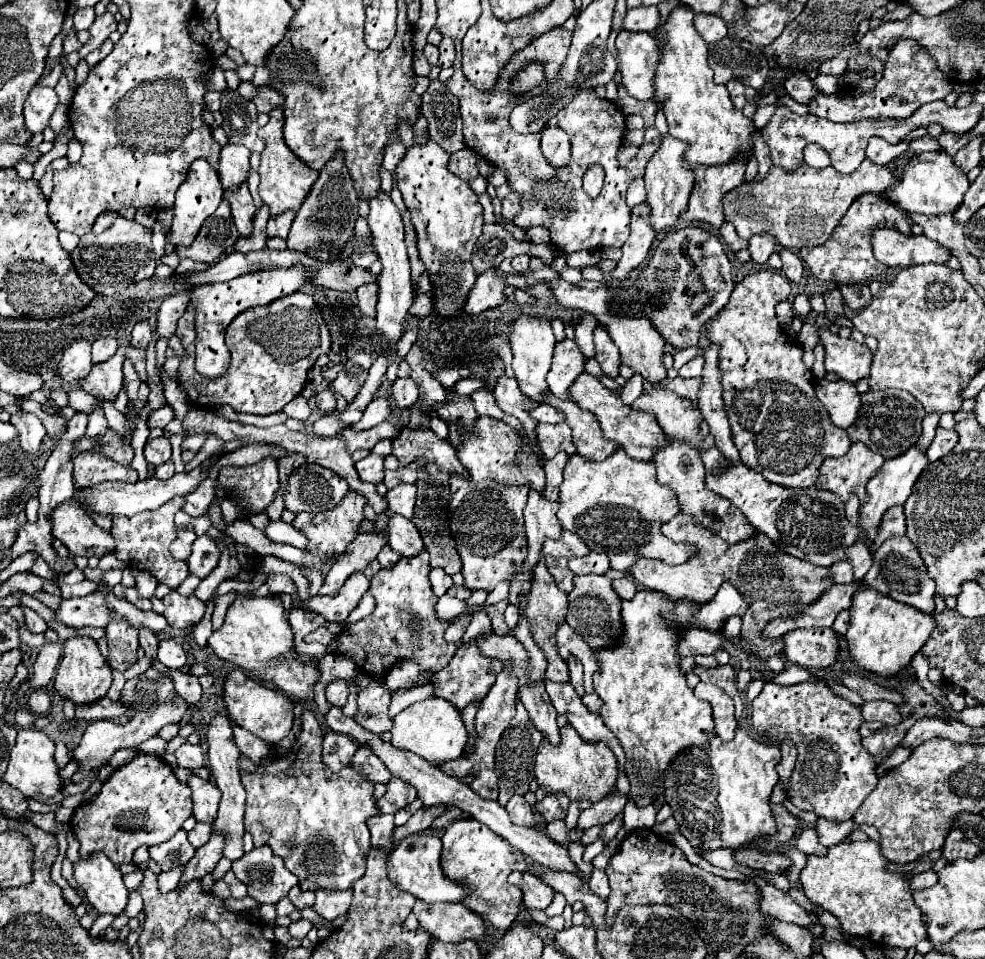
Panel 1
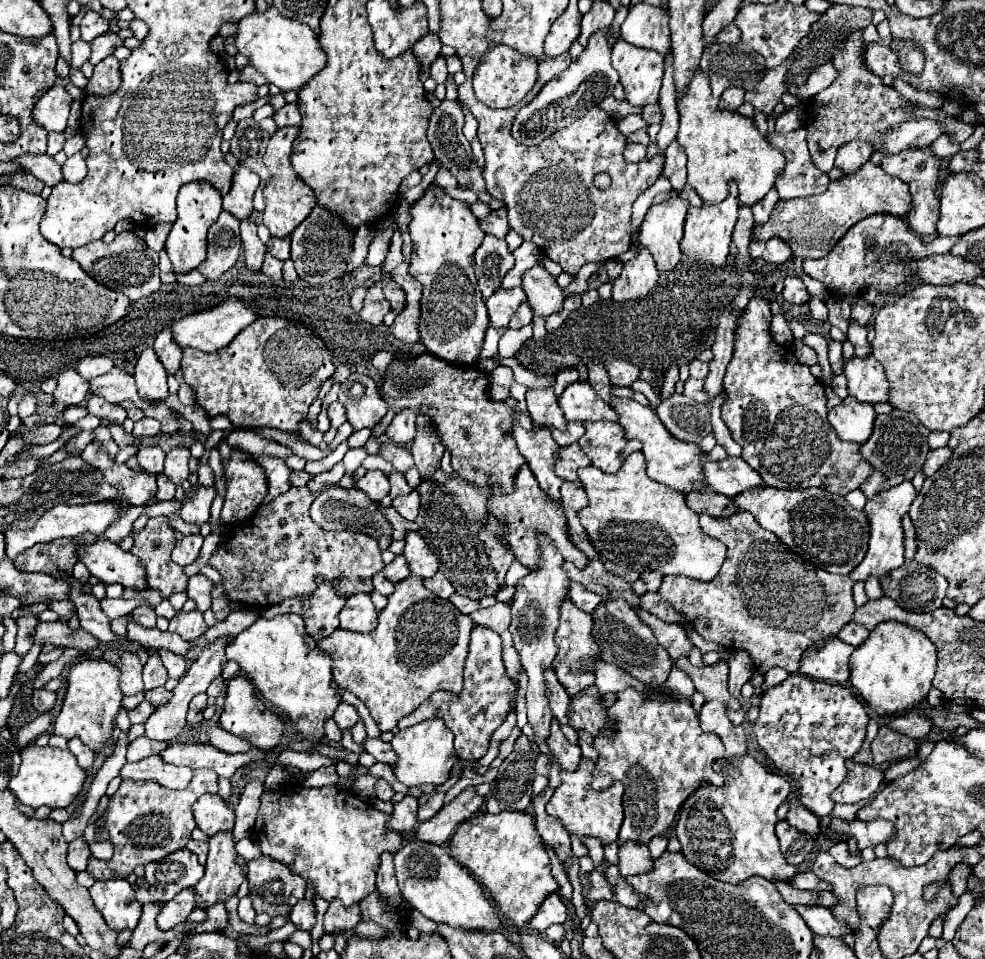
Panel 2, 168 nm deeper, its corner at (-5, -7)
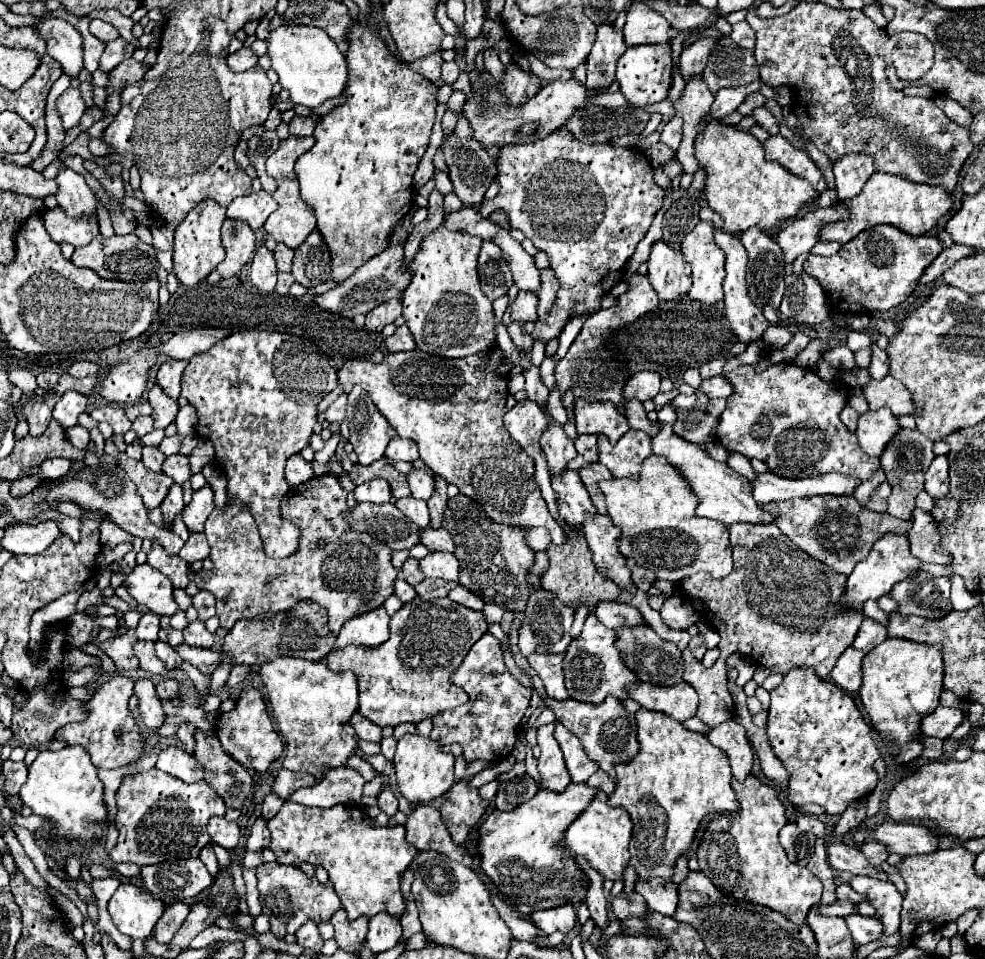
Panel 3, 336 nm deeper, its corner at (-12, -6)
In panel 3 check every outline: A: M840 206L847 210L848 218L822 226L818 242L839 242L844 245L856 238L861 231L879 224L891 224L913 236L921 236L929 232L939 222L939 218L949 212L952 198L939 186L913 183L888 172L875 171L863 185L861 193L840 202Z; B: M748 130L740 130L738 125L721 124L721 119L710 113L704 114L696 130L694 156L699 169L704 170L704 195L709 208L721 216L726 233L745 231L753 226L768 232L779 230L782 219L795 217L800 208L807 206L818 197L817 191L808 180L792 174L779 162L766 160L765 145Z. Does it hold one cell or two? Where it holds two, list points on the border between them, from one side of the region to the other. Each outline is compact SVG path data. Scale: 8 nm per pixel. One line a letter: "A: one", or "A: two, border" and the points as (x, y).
A: one
B: one

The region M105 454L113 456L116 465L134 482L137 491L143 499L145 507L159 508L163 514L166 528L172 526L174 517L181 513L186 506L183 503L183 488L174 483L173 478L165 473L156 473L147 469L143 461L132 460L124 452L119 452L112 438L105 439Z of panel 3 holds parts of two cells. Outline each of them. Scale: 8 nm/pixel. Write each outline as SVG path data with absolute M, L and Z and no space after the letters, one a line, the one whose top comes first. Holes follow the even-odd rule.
M112 438L105 439L104 446L105 454L113 456L116 465L134 482L145 507L150 510L160 506L174 484L173 478L167 477L165 473L153 472L143 465L143 461L132 460L124 452L119 452Z
M178 483L172 484L167 496L163 499L159 509L163 514L166 528L172 526L174 517L181 513L186 505L183 503L183 488Z

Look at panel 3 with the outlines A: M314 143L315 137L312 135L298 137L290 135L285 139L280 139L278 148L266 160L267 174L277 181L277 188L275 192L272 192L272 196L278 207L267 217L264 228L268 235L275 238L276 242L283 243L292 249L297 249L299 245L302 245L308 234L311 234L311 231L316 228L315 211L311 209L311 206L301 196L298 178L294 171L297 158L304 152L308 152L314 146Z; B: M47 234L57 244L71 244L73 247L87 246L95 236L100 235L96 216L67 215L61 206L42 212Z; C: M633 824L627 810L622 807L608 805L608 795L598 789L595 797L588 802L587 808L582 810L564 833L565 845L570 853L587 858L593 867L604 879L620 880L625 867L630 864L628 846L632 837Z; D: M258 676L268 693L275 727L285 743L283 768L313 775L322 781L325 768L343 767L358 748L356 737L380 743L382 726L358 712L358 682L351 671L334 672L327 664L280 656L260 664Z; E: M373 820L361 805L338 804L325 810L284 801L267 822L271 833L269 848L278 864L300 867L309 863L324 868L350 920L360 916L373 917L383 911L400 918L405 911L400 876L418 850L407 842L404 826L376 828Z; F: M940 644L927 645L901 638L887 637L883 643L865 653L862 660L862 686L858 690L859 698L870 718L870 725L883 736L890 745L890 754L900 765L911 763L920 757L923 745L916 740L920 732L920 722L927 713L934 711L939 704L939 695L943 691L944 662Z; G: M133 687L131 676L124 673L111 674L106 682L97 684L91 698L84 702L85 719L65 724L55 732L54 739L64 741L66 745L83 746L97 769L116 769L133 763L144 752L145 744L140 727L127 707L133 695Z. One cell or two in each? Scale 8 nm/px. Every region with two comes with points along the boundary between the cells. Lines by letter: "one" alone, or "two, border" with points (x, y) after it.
A: one
B: one
C: one
D: two, border (357, 711), (349, 719), (349, 723), (356, 736)
E: one
F: one
G: one

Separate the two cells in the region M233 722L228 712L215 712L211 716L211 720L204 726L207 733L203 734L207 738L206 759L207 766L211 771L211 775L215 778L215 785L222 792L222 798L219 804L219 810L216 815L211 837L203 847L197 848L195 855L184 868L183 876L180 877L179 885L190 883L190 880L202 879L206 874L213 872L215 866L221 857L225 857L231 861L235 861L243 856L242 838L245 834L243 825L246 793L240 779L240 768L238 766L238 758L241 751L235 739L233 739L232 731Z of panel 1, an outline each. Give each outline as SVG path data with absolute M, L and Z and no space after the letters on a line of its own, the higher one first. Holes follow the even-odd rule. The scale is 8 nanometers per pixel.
M215 712L211 716L211 720L204 726L207 733L203 734L207 738L206 759L207 766L211 771L211 775L215 778L215 785L222 792L222 798L219 804L219 810L216 815L213 830L220 834L228 835L227 844L223 847L223 857L235 861L243 856L242 838L245 834L243 825L246 793L240 779L240 768L238 766L238 758L241 756L241 751L235 739L233 739L232 731L233 722L231 721L228 712Z
M211 831L211 837L203 847L197 848L195 855L184 868L179 885L190 883L190 880L202 879L206 874L213 872L215 866L223 857L223 847L227 844L228 835Z

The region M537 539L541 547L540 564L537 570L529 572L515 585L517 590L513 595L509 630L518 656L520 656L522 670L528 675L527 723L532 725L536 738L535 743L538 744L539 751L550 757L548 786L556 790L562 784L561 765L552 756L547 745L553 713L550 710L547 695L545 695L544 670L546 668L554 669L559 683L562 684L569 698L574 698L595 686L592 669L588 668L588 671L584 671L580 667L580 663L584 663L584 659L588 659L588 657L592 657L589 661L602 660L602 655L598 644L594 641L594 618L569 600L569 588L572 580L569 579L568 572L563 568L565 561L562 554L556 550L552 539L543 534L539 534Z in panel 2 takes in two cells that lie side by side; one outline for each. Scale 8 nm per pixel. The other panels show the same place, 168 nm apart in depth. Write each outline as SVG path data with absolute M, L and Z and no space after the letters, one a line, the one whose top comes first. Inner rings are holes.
M543 534L537 536L541 547L541 560L537 570L529 572L524 578L520 579L515 585L517 590L513 595L513 604L511 605L511 625L510 634L513 637L513 644L518 656L522 670L528 675L527 700L527 723L532 725L534 730L535 743L538 744L539 751L546 753L550 757L550 771L548 771L548 786L551 789L560 787L562 784L561 765L547 745L547 738L553 720L553 713L550 710L547 699L546 684L544 679L544 670L551 668L558 652L558 646L555 642L555 633L559 627L560 607L564 600L569 600L569 588L572 580L569 579L568 572L564 570L565 562L562 554L556 550L556 546Z
M564 600L560 607L559 627L557 627L555 633L558 652L551 669L554 669L559 683L562 684L569 698L574 698L576 695L580 695L581 692L595 686L592 669L588 668L588 671L584 671L580 667L580 663L584 663L584 659L588 659L588 657L592 657L589 661L602 660L599 646L594 641L593 625L594 618L591 614L585 613L579 607L576 607L572 601Z

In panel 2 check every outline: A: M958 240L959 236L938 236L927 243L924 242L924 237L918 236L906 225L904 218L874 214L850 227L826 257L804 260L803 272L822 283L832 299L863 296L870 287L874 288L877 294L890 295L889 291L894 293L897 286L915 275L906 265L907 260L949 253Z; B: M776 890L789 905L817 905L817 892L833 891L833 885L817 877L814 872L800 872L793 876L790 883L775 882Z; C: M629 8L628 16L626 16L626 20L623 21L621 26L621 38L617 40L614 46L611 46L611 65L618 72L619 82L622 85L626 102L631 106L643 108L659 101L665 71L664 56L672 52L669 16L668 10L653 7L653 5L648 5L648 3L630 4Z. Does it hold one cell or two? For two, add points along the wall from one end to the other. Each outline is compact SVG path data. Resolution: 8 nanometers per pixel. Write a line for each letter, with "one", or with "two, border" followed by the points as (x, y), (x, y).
A: one
B: two, border (790, 884), (801, 889), (816, 892)
C: two, border (620, 38), (633, 45), (656, 50), (663, 56)

